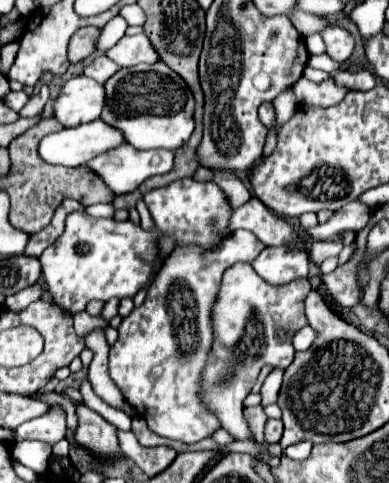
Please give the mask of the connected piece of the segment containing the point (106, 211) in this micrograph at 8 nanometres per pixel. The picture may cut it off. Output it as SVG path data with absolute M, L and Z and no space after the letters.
M96 204L96 206L88 206L84 208L84 212L92 218L112 218L114 214L114 208L108 206L108 204Z

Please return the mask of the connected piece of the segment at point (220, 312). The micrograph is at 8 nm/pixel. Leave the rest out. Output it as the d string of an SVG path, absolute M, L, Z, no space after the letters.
M234 264L224 272L220 294L212 312L214 346L208 358L202 396L204 404L216 412L222 428L236 440L252 438L242 416L242 400L250 394L260 368L270 364L286 370L294 360L294 334L308 324L304 316L304 300L312 290L308 278L296 278L284 286L274 286L262 280L252 264Z

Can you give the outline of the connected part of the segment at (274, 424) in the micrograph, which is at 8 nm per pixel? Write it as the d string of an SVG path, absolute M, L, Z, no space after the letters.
M268 420L266 422L266 442L274 444L280 442L282 436L282 420Z

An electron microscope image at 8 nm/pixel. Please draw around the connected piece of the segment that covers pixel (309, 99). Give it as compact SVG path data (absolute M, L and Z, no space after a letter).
M302 78L294 86L294 94L300 104L312 104L312 106L324 108L324 106L338 104L348 94L348 88L338 86L332 78L324 80L322 84L314 84L314 82Z

